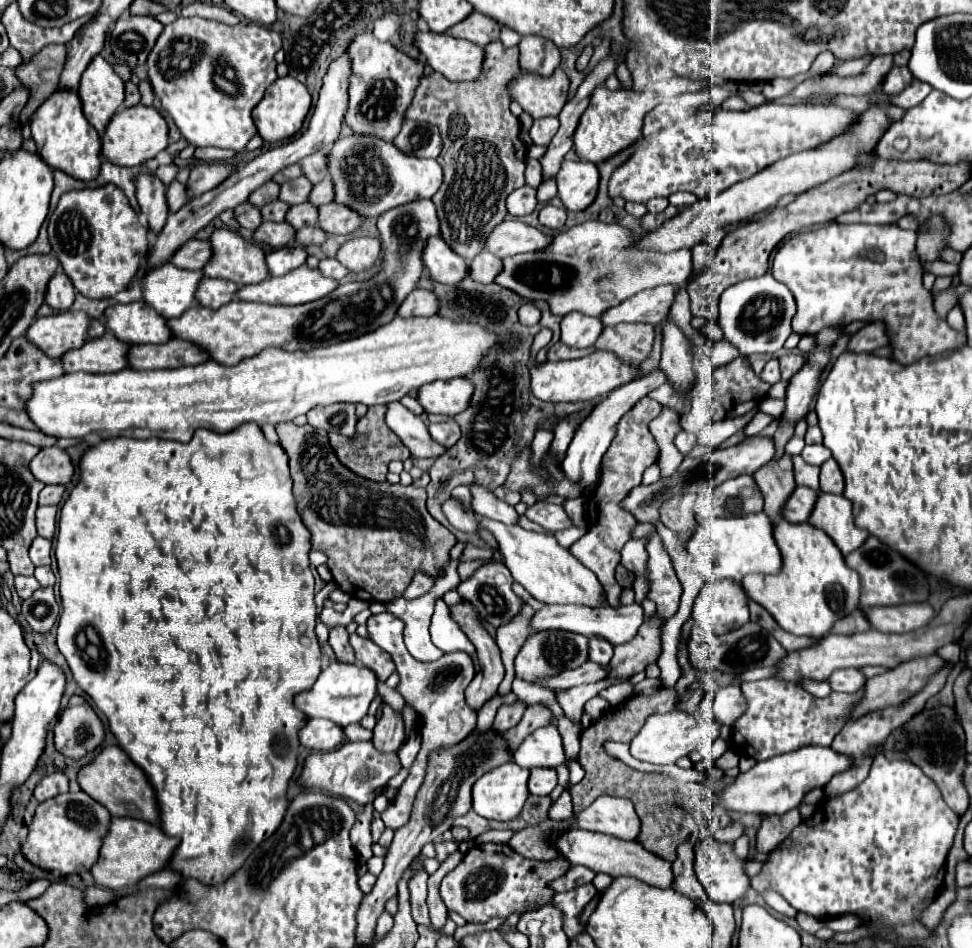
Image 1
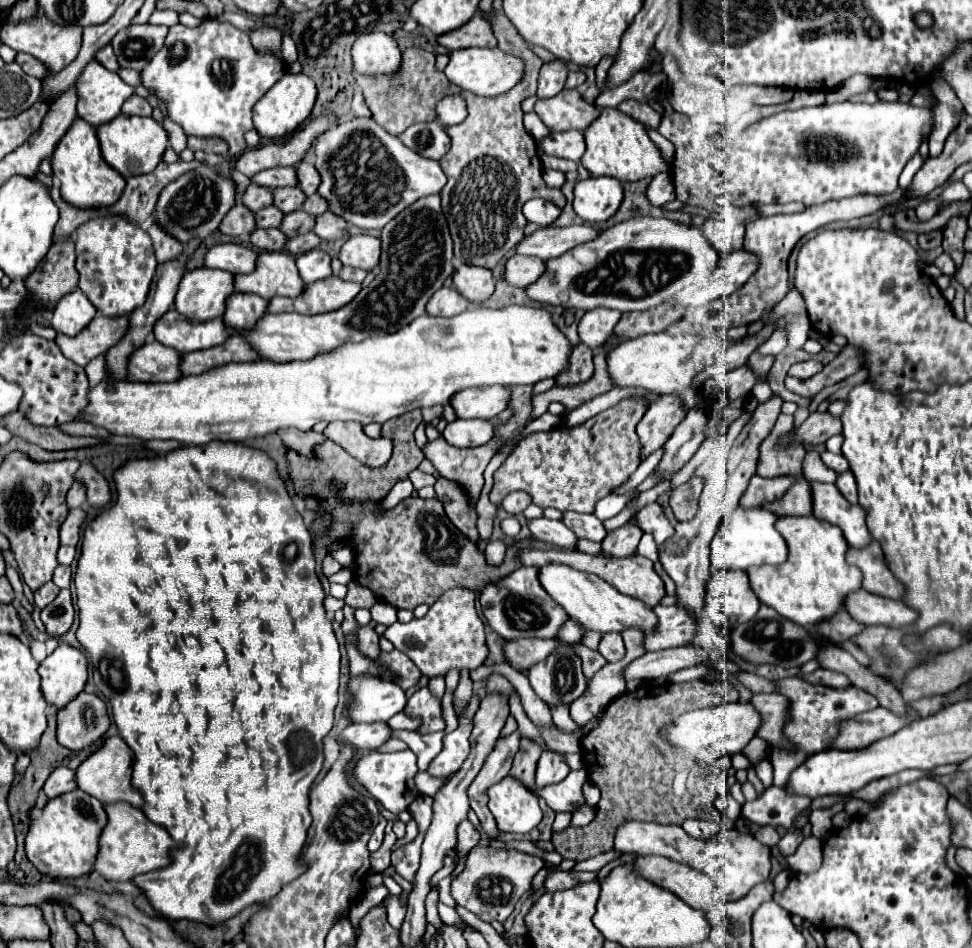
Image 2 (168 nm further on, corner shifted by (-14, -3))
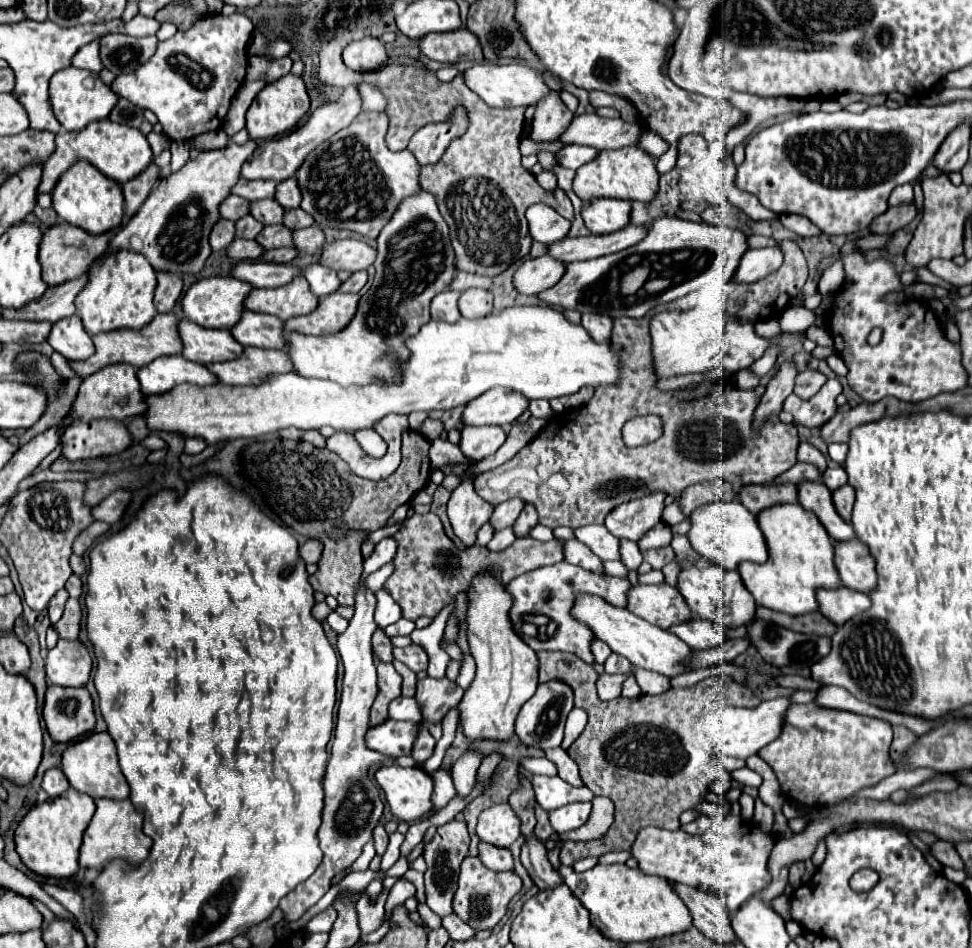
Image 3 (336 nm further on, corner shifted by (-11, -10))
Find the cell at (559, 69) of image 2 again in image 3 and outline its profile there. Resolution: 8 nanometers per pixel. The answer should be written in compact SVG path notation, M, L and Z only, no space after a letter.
M549 90L545 100L539 100L535 106L535 116L531 122L533 140L557 140L559 134L569 126L573 112L567 110L557 90Z

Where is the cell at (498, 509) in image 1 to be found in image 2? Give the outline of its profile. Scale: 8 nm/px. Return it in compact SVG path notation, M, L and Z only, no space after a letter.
M542 517L542 519L528 521L528 527L532 531L532 537L536 537L540 541L546 541L550 545L556 545L556 547L568 549L568 551L578 549L576 533L572 533L562 521L550 521L550 519Z

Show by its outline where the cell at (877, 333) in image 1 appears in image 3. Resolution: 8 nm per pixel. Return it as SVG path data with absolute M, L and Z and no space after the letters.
M827 380L821 386L821 390L809 400L801 400L799 396L791 394L785 400L783 410L791 412L795 422L799 422L803 426L809 426L809 428L819 428L821 424L825 424L837 412L835 398L839 394L841 394L839 380Z

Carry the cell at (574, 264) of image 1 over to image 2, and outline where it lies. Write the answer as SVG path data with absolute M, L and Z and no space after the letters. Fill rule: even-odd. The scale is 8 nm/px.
M634 217L602 231L596 241L578 245L556 259L548 259L544 275L536 283L532 283L526 289L526 293L530 299L540 303L562 305L560 293L564 291L586 293L584 289L588 281L588 287L592 287L592 291L588 289L588 307L586 307L588 311L594 307L608 307L622 313L646 311L668 301L676 291L690 285L696 277L710 275L720 263L720 259L722 259L720 251L716 251L706 241L702 229L698 227L690 227L666 217ZM640 253L646 253L646 297L636 299L624 289L624 277L626 277L624 261L628 255L640 255Z

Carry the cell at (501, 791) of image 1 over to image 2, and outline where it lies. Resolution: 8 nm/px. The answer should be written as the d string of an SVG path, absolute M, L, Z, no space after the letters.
M506 777L500 785L488 789L488 795L490 813L504 833L530 833L542 821L538 797L514 777Z

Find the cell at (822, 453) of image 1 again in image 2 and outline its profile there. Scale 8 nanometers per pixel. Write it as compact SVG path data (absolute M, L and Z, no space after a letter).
M824 451L824 453L822 453L822 461L824 461L830 469L834 469L838 475L844 473L844 471L848 471L848 461L846 461L844 455L834 455L834 453Z

